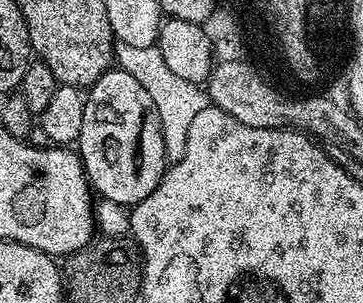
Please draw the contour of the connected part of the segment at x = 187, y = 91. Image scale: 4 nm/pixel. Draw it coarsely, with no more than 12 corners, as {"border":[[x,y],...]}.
{"border":[[115,44],[114,63],[153,98],[168,161],[209,106],[157,46]]}

